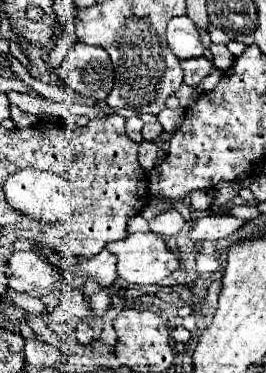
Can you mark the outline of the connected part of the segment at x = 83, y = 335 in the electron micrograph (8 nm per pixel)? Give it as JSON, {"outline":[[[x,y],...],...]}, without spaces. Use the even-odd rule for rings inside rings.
{"outline":[[[79,322],[79,326],[77,326],[77,340],[81,342],[81,344],[87,344],[87,342],[91,342],[93,340],[93,328],[87,324],[87,322]]]}

